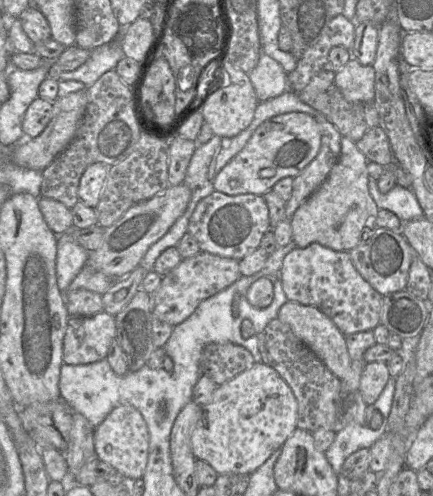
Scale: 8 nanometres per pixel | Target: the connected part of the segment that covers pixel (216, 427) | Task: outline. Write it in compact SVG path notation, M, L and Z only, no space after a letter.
M254 362L247 370L218 385L211 401L201 406L200 418L192 431L191 446L197 459L207 462L217 473L251 475L297 428L298 403L293 391L269 365Z

